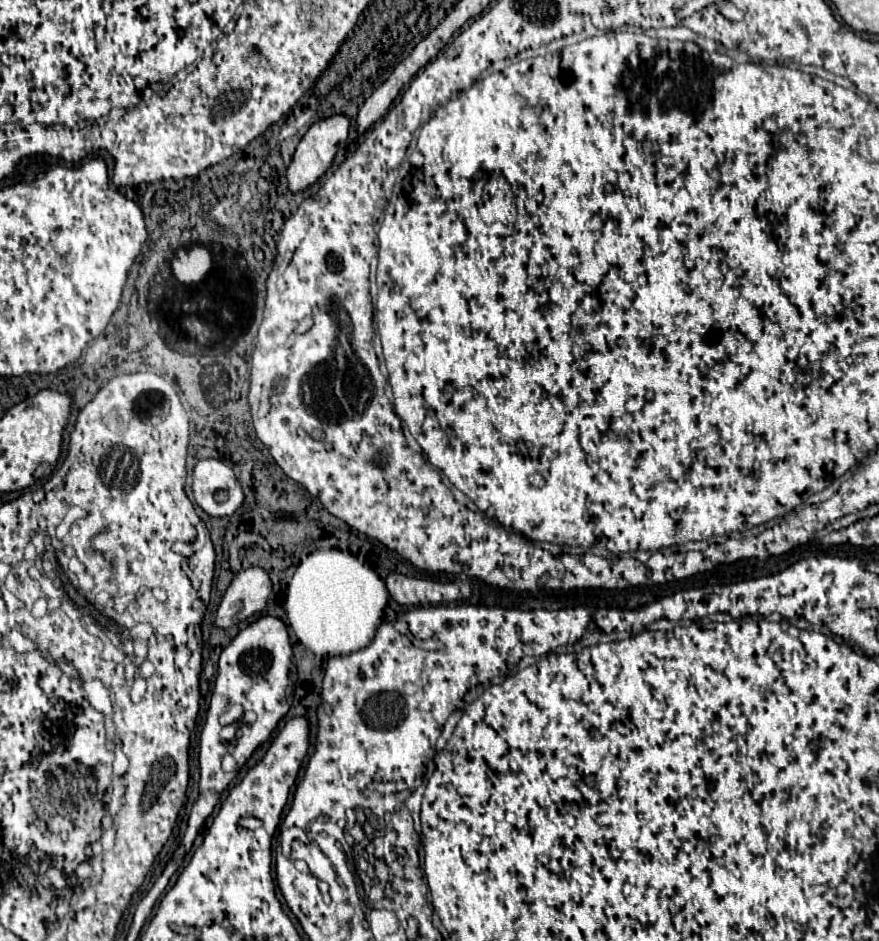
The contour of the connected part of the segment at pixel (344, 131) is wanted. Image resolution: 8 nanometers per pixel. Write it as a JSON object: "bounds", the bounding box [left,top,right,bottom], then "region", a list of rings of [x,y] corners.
{"bounds":[286,114,350,192],"region":[[[336,114],[336,116],[330,116],[330,118],[318,120],[318,122],[314,122],[310,126],[310,130],[300,140],[300,144],[298,144],[298,148],[294,152],[292,164],[288,166],[286,178],[288,178],[288,184],[290,184],[292,192],[306,190],[310,184],[314,184],[328,170],[328,166],[332,164],[340,144],[348,138],[348,128],[350,128],[350,118],[344,116],[344,114]]]}

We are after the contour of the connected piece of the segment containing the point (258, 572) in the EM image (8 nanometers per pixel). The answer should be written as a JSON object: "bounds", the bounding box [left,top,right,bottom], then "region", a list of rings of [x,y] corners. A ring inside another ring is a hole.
{"bounds":[214,567,272,628],"region":[[[260,567],[240,570],[228,586],[214,618],[216,628],[230,628],[240,620],[264,610],[272,584]]]}

